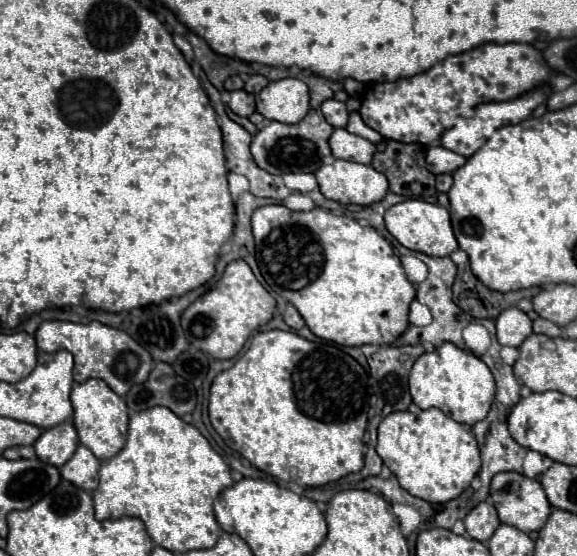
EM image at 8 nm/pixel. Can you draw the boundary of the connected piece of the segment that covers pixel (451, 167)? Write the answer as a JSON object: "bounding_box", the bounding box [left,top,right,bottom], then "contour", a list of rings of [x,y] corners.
{"bounding_box":[427,145,467,175],"contour":[[[443,145],[437,147],[429,147],[427,149],[427,169],[435,175],[439,173],[453,173],[455,169],[459,169],[467,159],[451,149],[445,149]]]}

